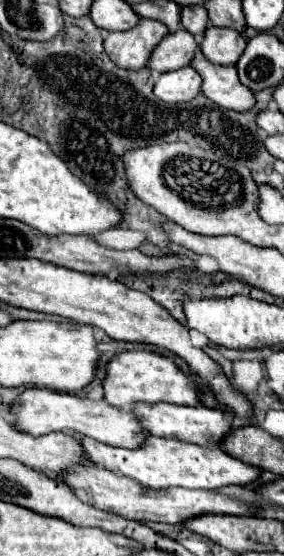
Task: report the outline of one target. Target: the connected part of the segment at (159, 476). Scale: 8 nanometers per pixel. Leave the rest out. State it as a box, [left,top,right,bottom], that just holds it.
[71,433,261,489]

